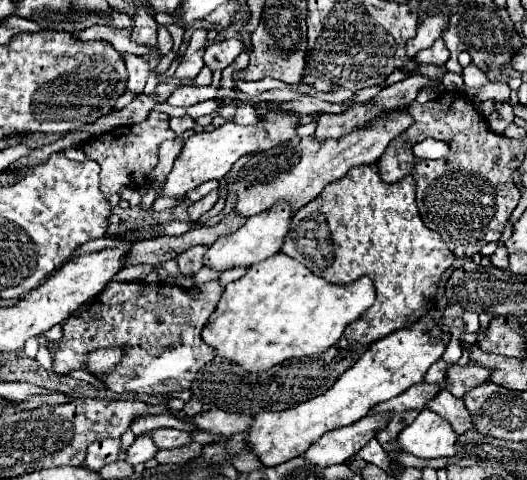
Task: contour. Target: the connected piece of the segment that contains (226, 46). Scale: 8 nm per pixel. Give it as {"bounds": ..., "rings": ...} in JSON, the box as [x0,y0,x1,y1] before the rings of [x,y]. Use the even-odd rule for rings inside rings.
{"bounds":[205,40,241,72],"rings":[[[223,40],[223,42],[213,42],[205,48],[205,64],[217,72],[235,62],[235,58],[241,54],[241,40]]]}

